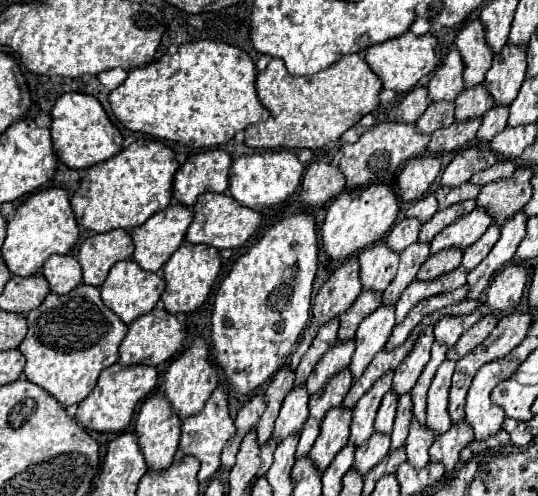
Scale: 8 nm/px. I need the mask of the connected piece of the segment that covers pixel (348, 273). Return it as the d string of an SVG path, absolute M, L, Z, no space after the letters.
M350 257L344 265L340 265L332 273L332 277L322 285L322 289L314 297L312 317L308 327L304 329L298 349L290 357L290 369L298 367L302 355L308 351L318 329L326 325L326 321L332 321L334 317L340 317L346 309L350 309L350 305L358 299L360 293L362 293L362 285L358 279L358 259Z

